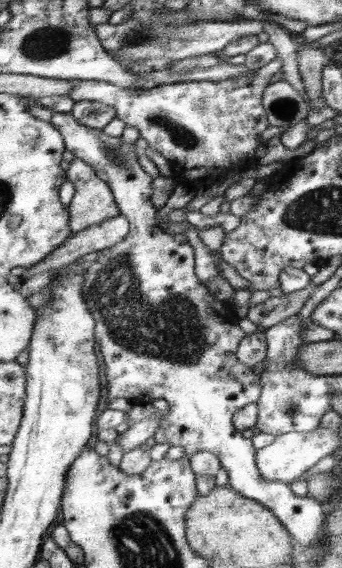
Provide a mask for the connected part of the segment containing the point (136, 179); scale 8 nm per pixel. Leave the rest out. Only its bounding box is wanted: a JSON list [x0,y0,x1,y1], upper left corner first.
[21,96,326,547]

